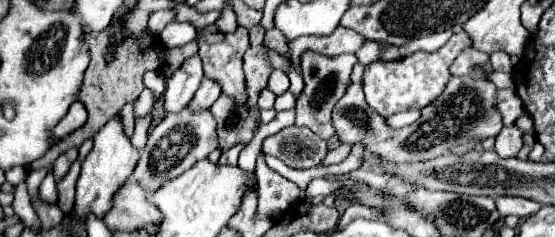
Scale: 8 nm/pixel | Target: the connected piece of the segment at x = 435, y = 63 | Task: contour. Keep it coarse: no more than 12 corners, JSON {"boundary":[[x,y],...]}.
{"boundary":[[453,34],[435,52],[365,68],[365,100],[383,118],[425,108],[471,46]]}

